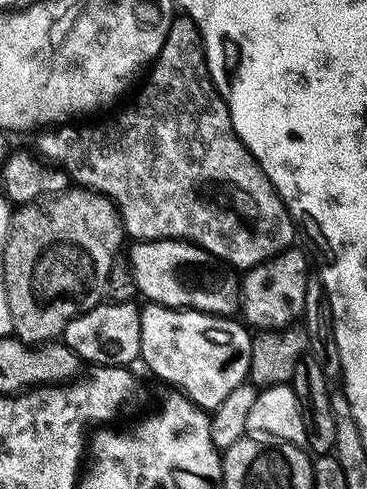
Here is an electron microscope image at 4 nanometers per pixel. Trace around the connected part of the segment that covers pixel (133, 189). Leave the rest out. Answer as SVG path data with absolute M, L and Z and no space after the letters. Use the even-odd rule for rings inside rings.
M188 17L174 18L167 41L159 53L157 62L152 64L148 75L149 80L146 81L141 96L105 132L101 132L97 127L73 127L77 125L62 125L56 129L45 129L36 136L36 139L38 138L37 147L35 147L36 154L42 160L61 168L78 188L95 191L98 195L109 199L117 208L117 214L121 217L125 234L130 240L183 239L203 248L210 255L214 255L222 264L228 265L230 268L238 267L241 273L248 273L254 267L268 263L276 259L277 256L285 254L296 244L293 243L297 239L297 227L293 224L296 223L294 216L290 215L285 203L279 197L279 193L271 185L271 181L265 175L265 170L259 166L253 154L246 149L241 138L237 136L231 121L226 96L218 91L213 79L209 76L209 67L205 63L205 53L201 46L199 29Z

